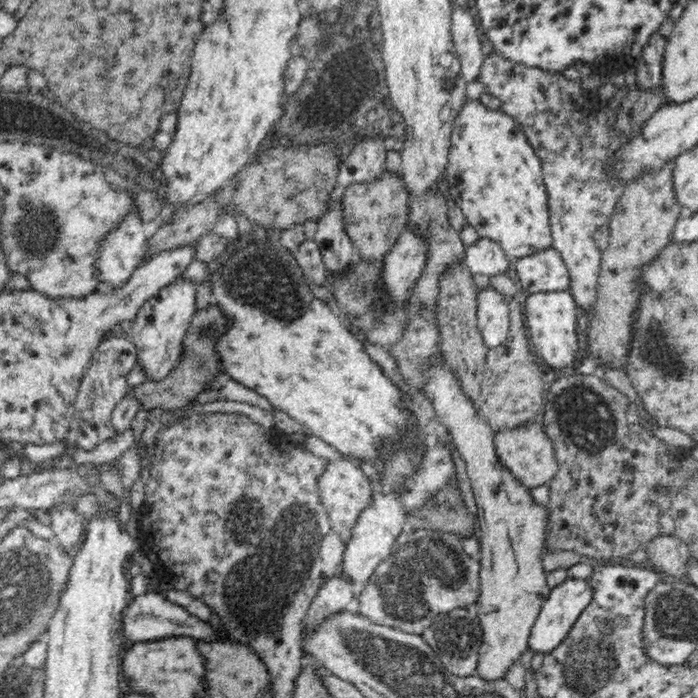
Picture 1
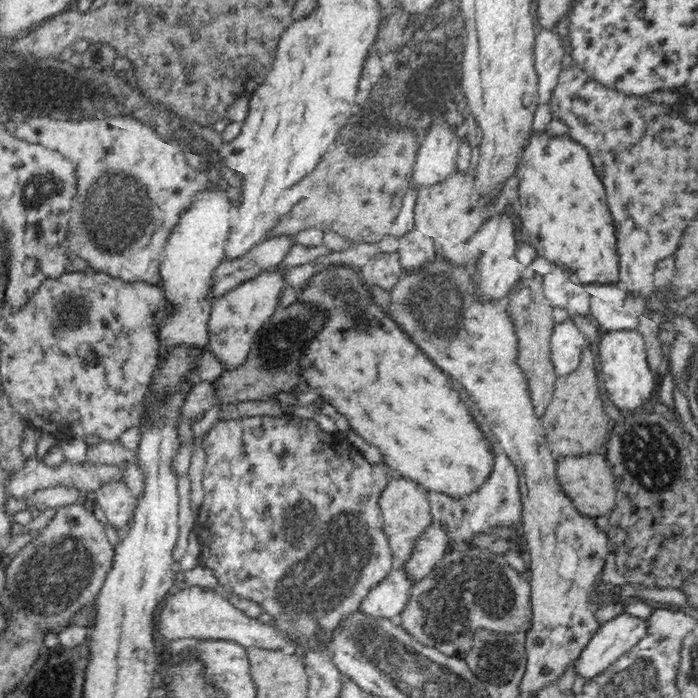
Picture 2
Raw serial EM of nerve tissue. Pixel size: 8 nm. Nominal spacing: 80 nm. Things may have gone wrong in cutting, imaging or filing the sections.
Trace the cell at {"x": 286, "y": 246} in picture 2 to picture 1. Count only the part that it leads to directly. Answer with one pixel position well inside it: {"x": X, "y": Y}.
{"x": 14, "y": 375}

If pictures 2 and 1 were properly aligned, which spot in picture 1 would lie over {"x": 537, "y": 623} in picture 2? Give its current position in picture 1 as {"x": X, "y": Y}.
{"x": 492, "y": 594}

